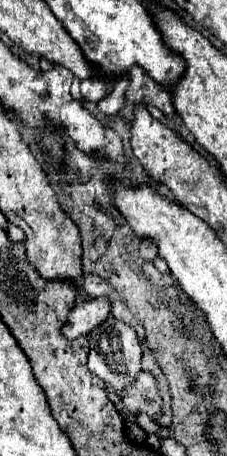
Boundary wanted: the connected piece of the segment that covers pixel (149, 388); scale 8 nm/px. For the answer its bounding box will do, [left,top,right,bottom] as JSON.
[119,370,163,422]

